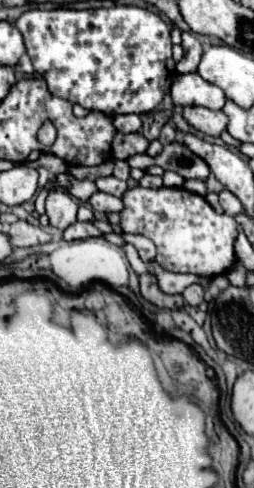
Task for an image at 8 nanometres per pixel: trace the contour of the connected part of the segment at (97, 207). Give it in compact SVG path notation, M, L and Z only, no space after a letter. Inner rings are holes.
M102 191L92 195L90 205L98 213L120 213L124 209L124 203L122 203L120 197L114 197L114 195L108 195L108 193L102 193Z

